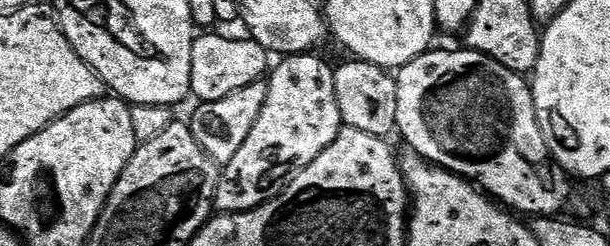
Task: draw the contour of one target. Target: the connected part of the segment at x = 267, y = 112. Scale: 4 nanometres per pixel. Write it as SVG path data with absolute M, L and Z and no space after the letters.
M317 54L290 56L280 63L278 68L276 65L272 69L268 77L267 102L263 102L263 110L259 110L259 119L255 126L251 126L247 142L243 142L243 146L239 146L239 151L235 153L235 158L231 158L231 162L227 162L220 169L221 180L217 184L217 193L213 199L214 209L218 213L246 212L273 200L293 177L311 166L311 162L315 162L315 158L319 158L319 154L323 154L323 150L327 150L327 146L331 146L331 142L335 142L335 138L341 133L343 125L339 102L335 102L334 65L324 64Z

